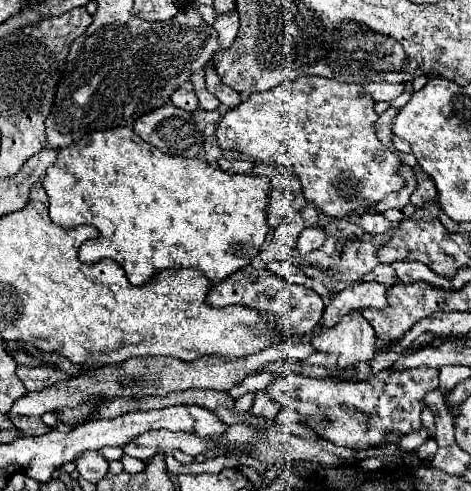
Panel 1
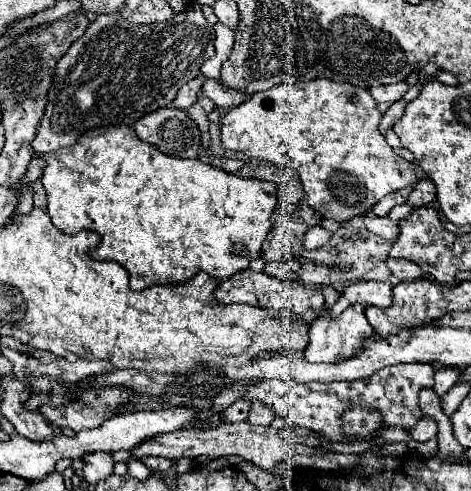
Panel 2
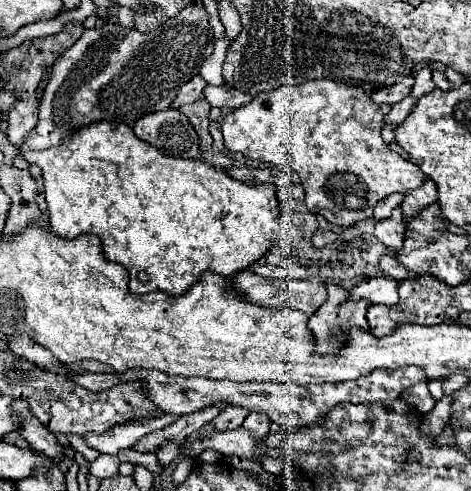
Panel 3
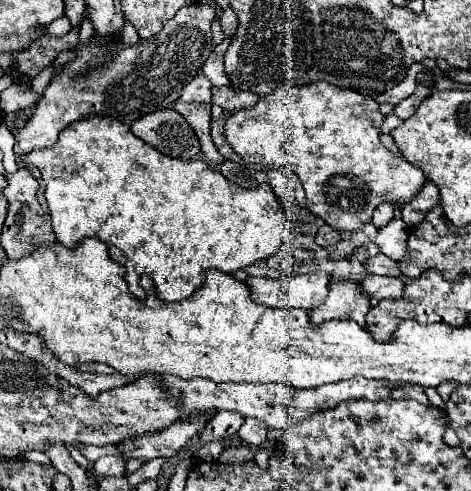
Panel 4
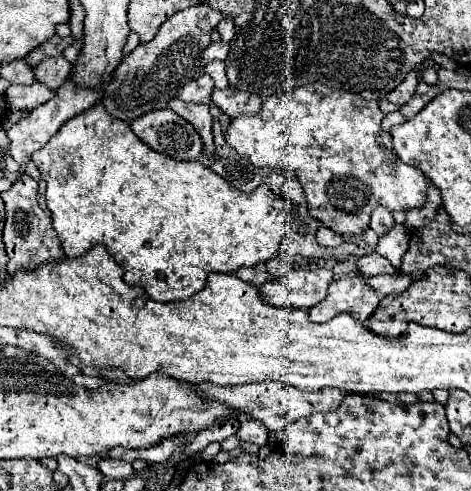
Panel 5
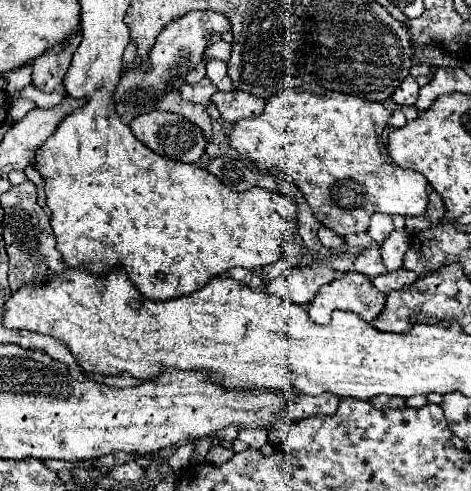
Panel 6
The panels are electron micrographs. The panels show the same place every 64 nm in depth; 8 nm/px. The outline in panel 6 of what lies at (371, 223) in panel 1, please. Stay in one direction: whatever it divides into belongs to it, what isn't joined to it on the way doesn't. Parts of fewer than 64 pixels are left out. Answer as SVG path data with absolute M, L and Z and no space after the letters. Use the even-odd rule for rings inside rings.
M394 230L392 234L388 234L384 244L380 244L382 260L390 272L402 268L402 260L404 260L404 254L408 248L410 248L410 242L408 242L406 230Z

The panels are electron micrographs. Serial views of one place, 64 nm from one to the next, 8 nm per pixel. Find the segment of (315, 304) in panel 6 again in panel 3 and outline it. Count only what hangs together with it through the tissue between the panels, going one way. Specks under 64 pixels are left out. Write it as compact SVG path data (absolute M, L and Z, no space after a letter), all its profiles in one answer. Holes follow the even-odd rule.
M326 286L326 292L328 300L308 320L308 328L314 334L314 348L320 356L338 352L338 330L348 332L354 326L360 330L368 330L366 300L350 302L348 292L338 286Z

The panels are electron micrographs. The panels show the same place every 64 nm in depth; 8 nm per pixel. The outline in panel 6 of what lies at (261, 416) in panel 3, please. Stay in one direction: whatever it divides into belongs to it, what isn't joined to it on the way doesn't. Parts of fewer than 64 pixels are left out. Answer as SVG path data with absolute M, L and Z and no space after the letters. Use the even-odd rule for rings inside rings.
M244 428L244 430L240 430L238 440L246 442L252 448L262 448L268 442L266 436L268 436L266 428Z

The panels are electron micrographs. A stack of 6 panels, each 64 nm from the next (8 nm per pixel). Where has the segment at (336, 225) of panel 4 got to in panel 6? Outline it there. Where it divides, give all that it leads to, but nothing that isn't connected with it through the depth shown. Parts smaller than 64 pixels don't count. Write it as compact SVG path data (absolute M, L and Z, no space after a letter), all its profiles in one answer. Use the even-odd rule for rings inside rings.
M311 84L294 90L284 90L268 98L266 108L256 118L242 118L230 132L230 146L242 156L248 156L260 170L278 170L286 174L304 194L312 214L338 236L360 234L370 226L374 212L420 216L428 206L428 180L410 168L400 168L388 156L382 144L382 132L392 116L380 102L370 102L360 96L344 94Z

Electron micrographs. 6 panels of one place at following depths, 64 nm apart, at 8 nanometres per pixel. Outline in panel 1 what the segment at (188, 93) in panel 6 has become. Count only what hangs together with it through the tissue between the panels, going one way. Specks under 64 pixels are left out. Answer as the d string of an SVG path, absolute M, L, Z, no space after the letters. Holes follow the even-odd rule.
M190 82L182 84L182 86L170 96L170 102L172 102L174 106L182 108L182 110L188 110L188 112L194 112L194 110L198 108L198 98L196 98Z

